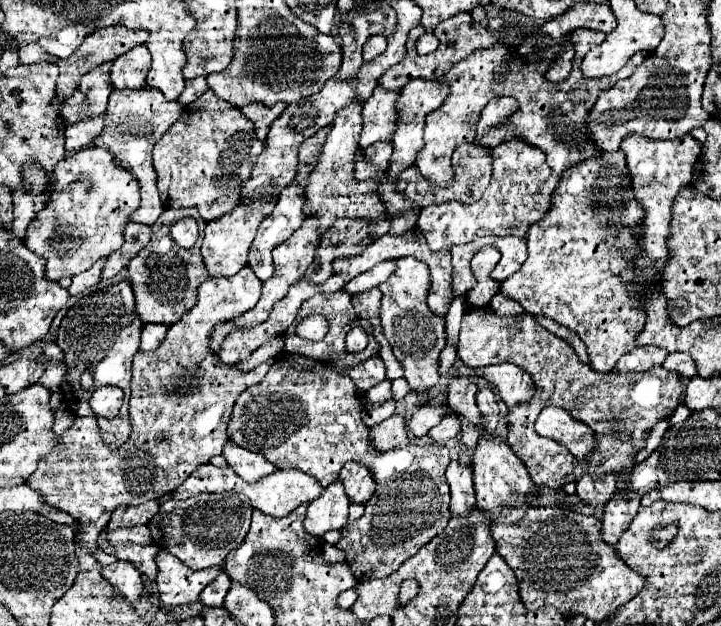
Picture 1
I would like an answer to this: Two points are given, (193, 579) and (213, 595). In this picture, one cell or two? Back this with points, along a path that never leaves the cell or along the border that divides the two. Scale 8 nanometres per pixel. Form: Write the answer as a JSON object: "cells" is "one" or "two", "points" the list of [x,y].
{"cells":"two","points":[[198,604],[201,592],[215,578],[218,578],[219,572],[223,569]]}

